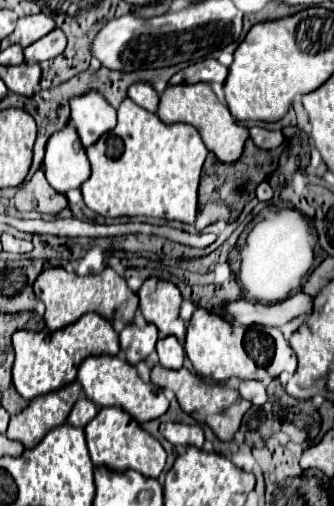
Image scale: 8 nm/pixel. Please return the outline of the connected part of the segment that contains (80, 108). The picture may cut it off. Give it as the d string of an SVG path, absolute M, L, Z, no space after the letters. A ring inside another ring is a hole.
M88 91L88 95L78 95L70 103L72 121L78 129L84 147L96 143L104 133L112 131L116 125L116 109L100 95L100 91Z

